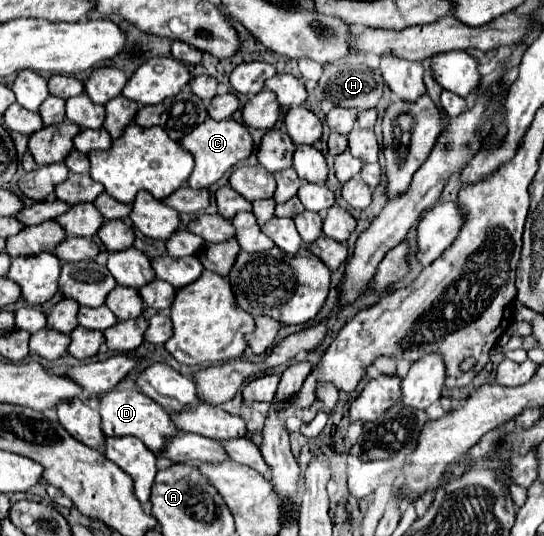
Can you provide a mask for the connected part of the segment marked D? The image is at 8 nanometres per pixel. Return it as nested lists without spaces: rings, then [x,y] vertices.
[[[111,390],[101,396],[99,400],[99,414],[101,414],[101,428],[105,436],[135,436],[139,438],[151,452],[161,452],[167,438],[177,434],[177,428],[171,422],[171,416],[165,408],[159,408],[149,396],[143,396],[143,392],[131,390]]]

